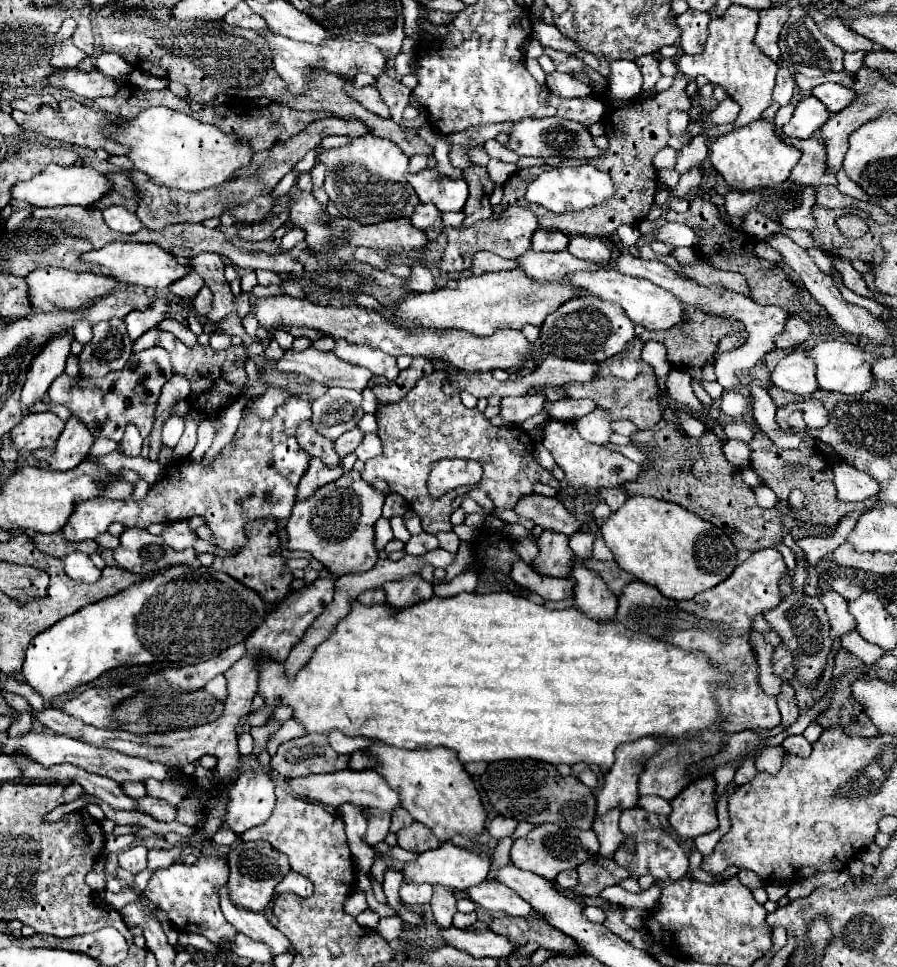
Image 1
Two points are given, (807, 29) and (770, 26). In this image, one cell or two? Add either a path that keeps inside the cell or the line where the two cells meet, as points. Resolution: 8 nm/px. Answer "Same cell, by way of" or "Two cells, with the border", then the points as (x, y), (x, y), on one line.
Two cells, with the border (778, 63), (781, 55), (778, 39), (784, 23), (789, 19), (791, 10)

